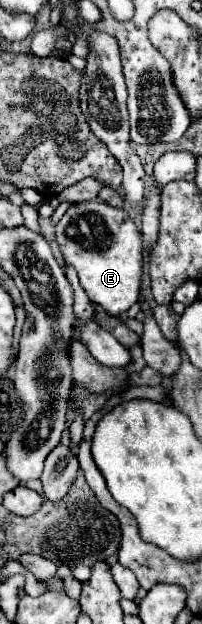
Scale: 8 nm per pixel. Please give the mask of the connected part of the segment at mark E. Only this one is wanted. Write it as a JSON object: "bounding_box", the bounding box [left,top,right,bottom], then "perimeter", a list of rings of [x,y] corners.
{"bounding_box":[57,200,143,316],"perimeter":[[[97,200],[75,204],[57,224],[57,244],[65,264],[77,270],[81,288],[93,302],[101,304],[105,312],[121,316],[139,300],[143,244],[135,222],[123,208],[113,208]]]}

